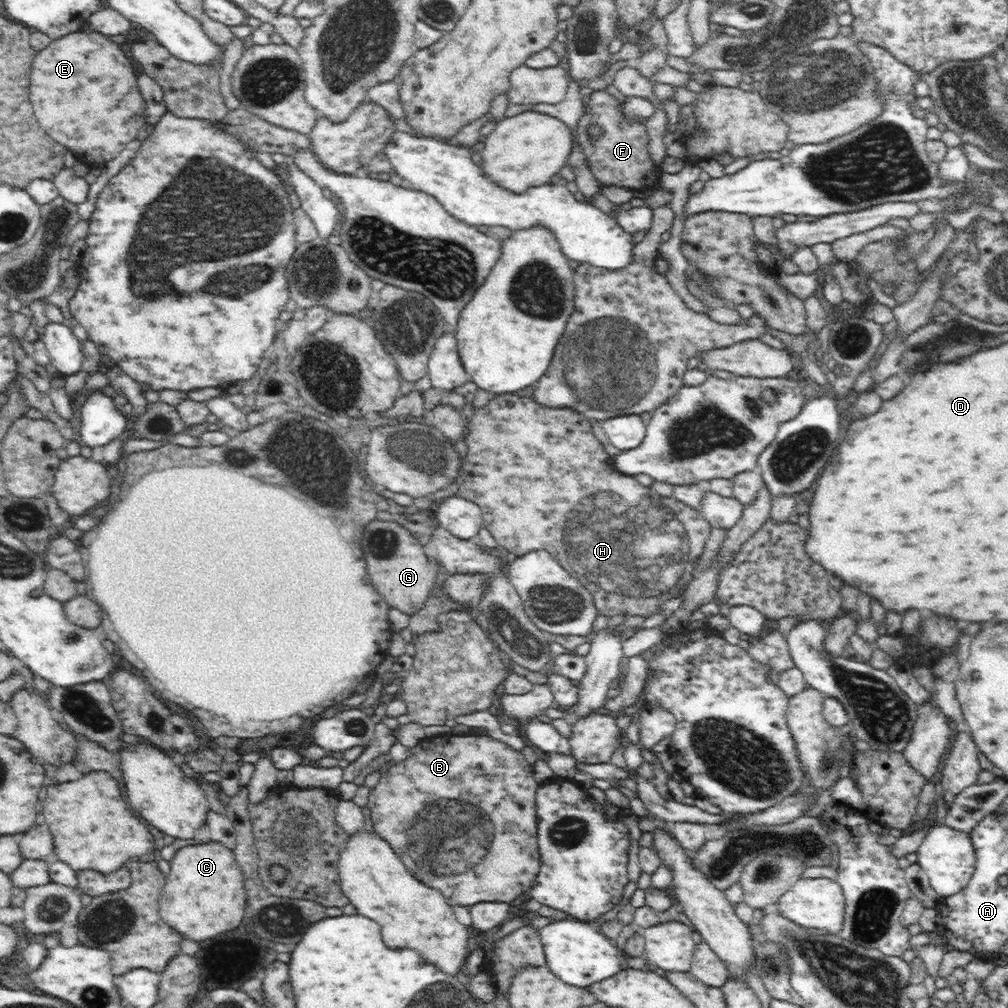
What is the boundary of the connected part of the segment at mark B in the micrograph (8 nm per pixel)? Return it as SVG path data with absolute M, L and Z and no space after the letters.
M471 732L443 740L435 738L428 744L421 742L409 748L406 759L393 762L370 791L367 806L374 832L389 842L414 878L429 889L439 890L451 907L512 902L533 887L538 866L541 867L535 799L539 783L532 773L533 767L520 751L490 735Z

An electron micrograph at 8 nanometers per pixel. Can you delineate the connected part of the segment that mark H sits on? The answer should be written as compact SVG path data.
M522 392L520 398L524 398L524 400L518 402L516 393L495 395L486 406L474 408L474 413L466 423L466 434L462 437L467 445L467 452L462 459L462 464L459 464L459 473L456 474L454 480L458 487L456 496L474 502L481 509L483 526L497 540L501 553L512 552L512 554L521 557L527 552L548 551L558 564L575 574L581 583L589 589L600 615L604 613L609 618L619 613L627 613L629 615L642 614L644 618L648 618L656 614L664 602L680 595L691 583L691 573L694 572L694 566L698 564L698 560L702 560L702 548L706 548L706 540L710 540L710 523L694 508L683 504L673 496L662 497L651 487L642 486L634 476L624 475L622 472L616 471L613 463L609 462L612 460L612 456L606 453L602 444L599 443L592 426L588 432L584 432L582 424L572 420L576 416L570 414L564 428L562 426L552 428L554 426L552 424L552 412L548 416L544 416L544 414L538 414L538 410L536 410L536 416L532 416L528 412L532 408L530 404L535 404L535 401L528 392Z

